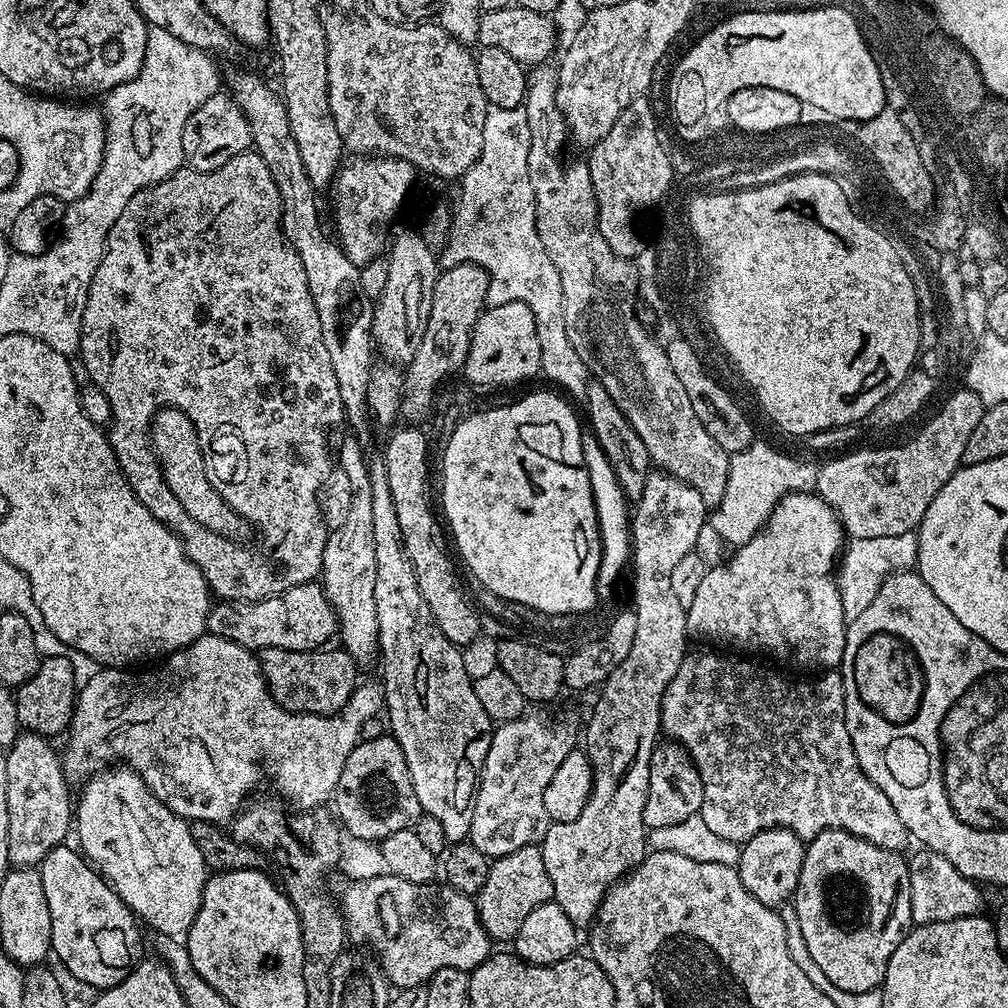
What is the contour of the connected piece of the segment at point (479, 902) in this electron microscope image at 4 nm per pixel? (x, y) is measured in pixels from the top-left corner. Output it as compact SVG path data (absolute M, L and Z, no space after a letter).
M535 844L522 846L522 850L514 850L514 854L495 857L490 863L486 886L482 886L474 899L480 925L484 927L488 937L496 942L515 941L526 914L552 900L550 874L546 874L546 862L542 862L539 847Z

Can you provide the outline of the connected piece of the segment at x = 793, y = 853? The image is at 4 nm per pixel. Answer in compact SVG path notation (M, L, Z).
M767 828L754 838L745 840L740 850L740 860L735 870L742 878L742 886L758 898L767 908L779 909L795 897L798 878L802 874L802 862L806 844L785 828Z

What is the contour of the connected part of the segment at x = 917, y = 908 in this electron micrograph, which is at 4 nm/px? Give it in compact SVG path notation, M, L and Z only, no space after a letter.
M920 846L913 856L907 857L910 874L910 914L913 925L933 924L934 922L950 922L954 918L981 915L984 896L981 885L968 880L942 854Z

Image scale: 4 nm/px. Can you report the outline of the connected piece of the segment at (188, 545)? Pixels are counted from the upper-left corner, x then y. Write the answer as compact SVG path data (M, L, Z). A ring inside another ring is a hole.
M254 150L243 152L242 154L234 154L234 158L230 158L230 162L226 162L226 166L218 166L218 170L210 170L209 172L199 172L187 166L181 166L173 176L168 176L162 182L150 185L149 188L143 188L138 194L134 194L134 198L130 198L130 202L126 202L126 210L122 210L122 215L118 217L118 222L114 222L114 226L108 235L108 243L104 249L104 257L98 266L98 270L94 274L94 278L90 282L90 290L86 298L86 310L84 317L80 323L80 350L78 353L79 359L84 359L84 368L89 372L91 383L102 390L102 394L106 394L106 398L110 402L110 410L112 411L112 422L107 425L106 435L110 446L114 450L114 454L118 458L118 466L122 470L122 474L126 478L126 482L130 482L130 488L134 490L134 494L138 498L138 502L142 502L142 506L146 506L146 510L150 510L150 514L154 514L154 518L158 518L158 522L167 524L176 536L182 542L182 546L186 550L186 554L190 558L190 562L194 562L194 566L198 566L198 570L202 570L202 574L206 578L211 595L219 598L224 602L234 600L265 600L271 596L282 594L291 588L297 588L303 584L313 583L321 575L322 572L322 550L326 550L326 542L330 531L330 524L324 521L324 512L320 509L320 496L316 492L320 492L324 488L324 483L328 480L328 475L331 474L332 468L334 472L334 456L328 453L328 431L335 424L343 425L346 417L344 415L344 407L342 406L342 394L338 394L338 377L334 375L334 366L330 366L330 354L326 351L326 342L322 342L322 326L318 322L318 310L314 306L314 298L310 294L310 286L306 282L306 270L302 270L302 261L298 259L298 254L294 254L294 250L288 244L288 239L284 237L284 231L280 229L280 195L278 194L278 186L274 186L274 178L270 178L270 169L266 167L266 162L262 162L262 158ZM152 400L164 400L168 402L178 402L182 408L192 419L196 427L197 434L200 436L200 443L204 446L212 444L212 452L210 450L210 459L214 462L222 462L223 464L256 464L256 468L264 468L264 484L240 484L240 488L236 488L236 492L228 492L225 502L230 507L235 504L240 504L240 496L244 496L244 517L249 524L260 527L260 541L257 544L237 542L228 540L225 537L219 536L213 530L208 530L201 523L194 521L186 514L186 510L182 508L182 503L178 502L178 498L167 486L166 478L163 476L163 470L160 468L160 463L157 460L155 452L153 452L152 437L150 435L150 421L154 415L154 408L151 408Z

